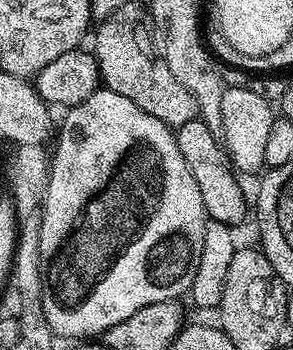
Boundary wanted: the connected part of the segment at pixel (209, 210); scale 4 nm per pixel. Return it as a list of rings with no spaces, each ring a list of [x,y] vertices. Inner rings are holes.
[[[197,117],[186,121],[186,125],[175,128],[176,144],[182,153],[182,161],[190,169],[194,182],[198,185],[198,193],[202,193],[202,205],[209,219],[222,221],[229,225],[237,225],[250,215],[250,199],[244,196],[240,188],[241,180],[229,162],[221,140],[206,125],[203,119]]]

